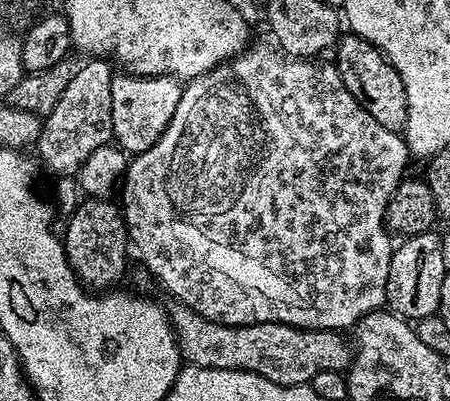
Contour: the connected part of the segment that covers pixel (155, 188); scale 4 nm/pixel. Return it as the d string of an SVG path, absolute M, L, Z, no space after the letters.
M247 48L245 53L239 53L238 56L230 58L225 65L217 65L216 68L208 70L202 77L193 78L183 88L182 98L176 107L176 115L172 115L172 123L168 123L164 135L160 135L158 142L152 147L148 147L148 151L137 154L127 164L126 176L120 185L120 194L122 193L120 208L123 217L126 219L126 232L129 244L133 248L134 245L138 248L138 253L142 256L142 261L146 264L147 271L174 296L173 300L177 304L186 305L192 311L204 315L204 319L209 321L232 326L259 325L260 323L275 321L285 325L294 325L298 329L353 330L360 319L364 319L369 313L379 312L386 305L388 267L390 266L390 254L392 252L392 244L390 245L392 237L386 227L386 208L392 199L392 195L398 189L398 185L404 179L405 173L402 172L406 169L406 161L409 162L411 160L410 151L406 147L405 140L398 133L388 131L388 127L380 127L380 123L376 123L376 119L372 119L372 115L368 115L368 111L364 111L364 107L355 99L352 91L348 91L348 87L344 87L344 79L340 79L340 71L337 64L318 65L322 63L314 59L287 59L285 56L275 52L273 48L271 48L272 50L254 48Z

